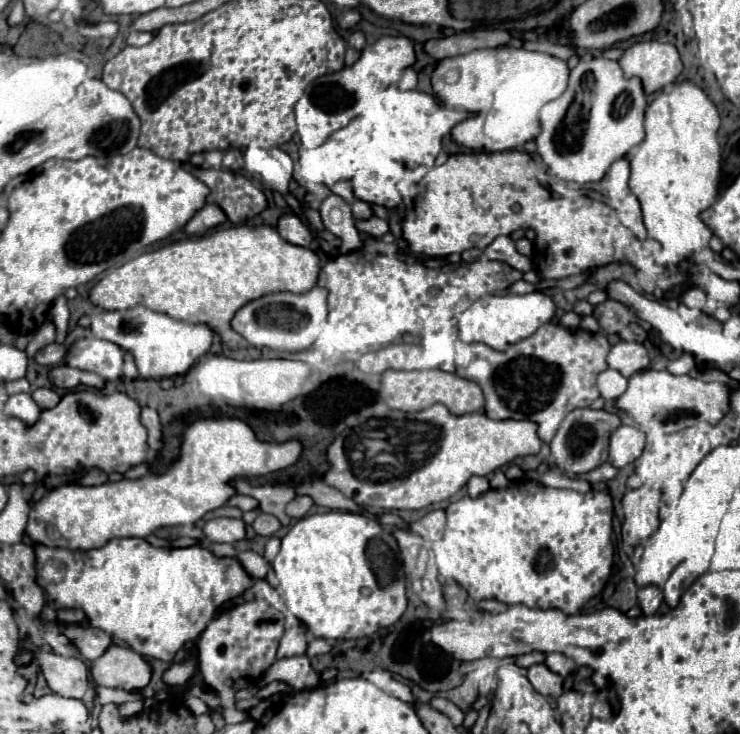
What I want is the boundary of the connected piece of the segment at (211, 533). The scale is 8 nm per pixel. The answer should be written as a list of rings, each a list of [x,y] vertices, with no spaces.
[[[218,517],[218,519],[206,521],[204,535],[216,543],[236,543],[236,541],[244,539],[244,527],[246,525],[242,519]]]

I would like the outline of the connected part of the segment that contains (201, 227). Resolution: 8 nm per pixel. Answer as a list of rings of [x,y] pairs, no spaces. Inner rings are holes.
[[[204,205],[186,225],[184,225],[184,231],[188,235],[204,235],[208,229],[220,225],[226,221],[226,215],[224,211],[220,211],[220,207],[216,205]]]

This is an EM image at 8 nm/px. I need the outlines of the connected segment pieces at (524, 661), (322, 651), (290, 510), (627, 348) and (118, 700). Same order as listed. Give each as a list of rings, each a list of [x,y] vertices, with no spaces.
[[[532,651],[532,653],[526,653],[526,655],[516,657],[516,663],[518,663],[520,667],[530,667],[530,665],[534,665],[534,663],[544,663],[544,659],[546,659],[544,653]]]
[[[312,639],[312,641],[308,643],[306,655],[308,655],[308,657],[314,657],[314,655],[326,655],[326,653],[330,653],[330,651],[332,651],[332,645],[330,645],[326,639]]]
[[[298,495],[298,497],[294,497],[294,499],[286,505],[286,513],[288,513],[290,517],[294,517],[294,519],[300,519],[300,517],[304,517],[304,515],[310,511],[312,505],[314,505],[312,497],[308,497],[308,495]]]
[[[628,341],[612,345],[606,361],[610,369],[620,371],[624,377],[632,377],[636,371],[642,371],[650,365],[648,349],[640,343],[628,343]]]
[[[96,687],[98,699],[102,705],[106,703],[114,703],[114,705],[122,705],[128,701],[134,701],[134,695],[128,691],[120,691],[120,689],[108,689],[108,687]]]

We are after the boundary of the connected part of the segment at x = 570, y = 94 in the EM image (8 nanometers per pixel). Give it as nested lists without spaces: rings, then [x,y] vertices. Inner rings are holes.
[[[594,57],[590,61],[580,59],[580,63],[570,71],[570,83],[564,95],[544,105],[540,111],[542,131],[536,137],[538,153],[542,161],[548,165],[550,173],[562,181],[574,181],[574,183],[600,181],[608,171],[608,167],[612,165],[612,161],[624,157],[632,147],[636,147],[644,139],[644,107],[646,107],[646,95],[640,79],[632,77],[628,81],[618,61],[610,61],[604,57]],[[574,107],[576,107],[576,117],[586,117],[584,123],[574,123]],[[578,127],[582,129],[582,135],[576,133]]]

